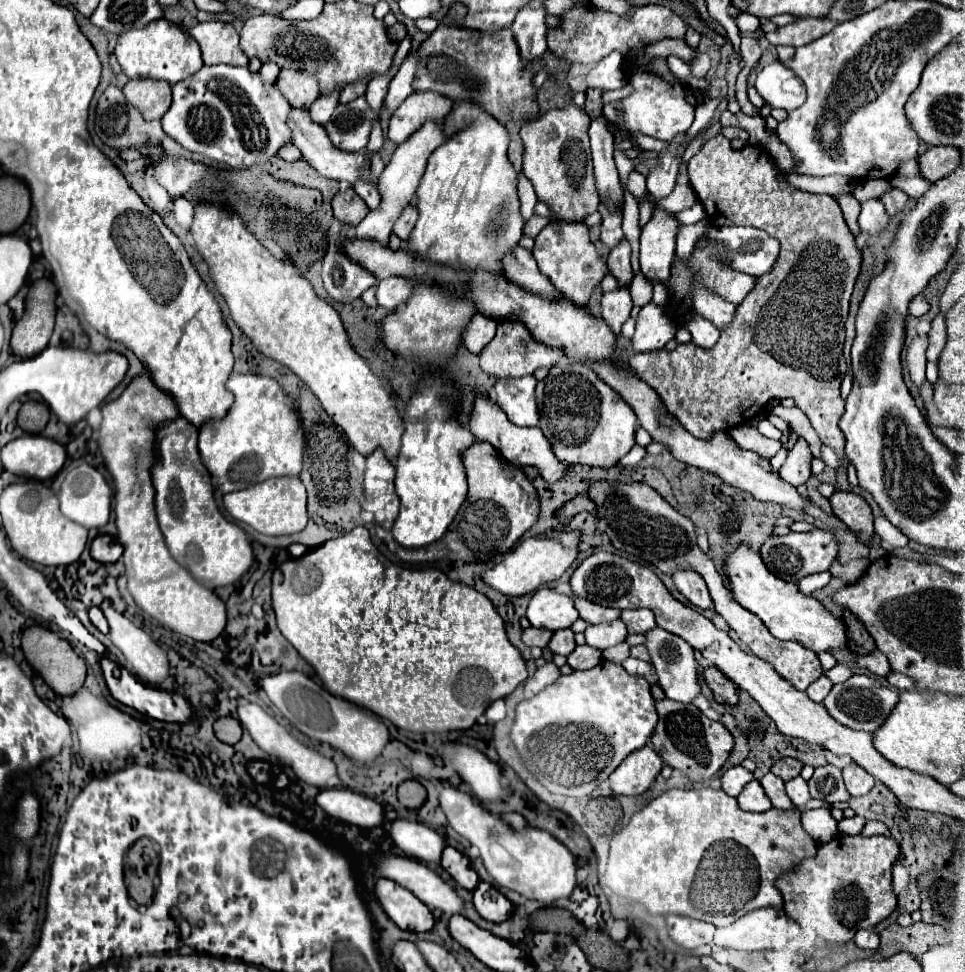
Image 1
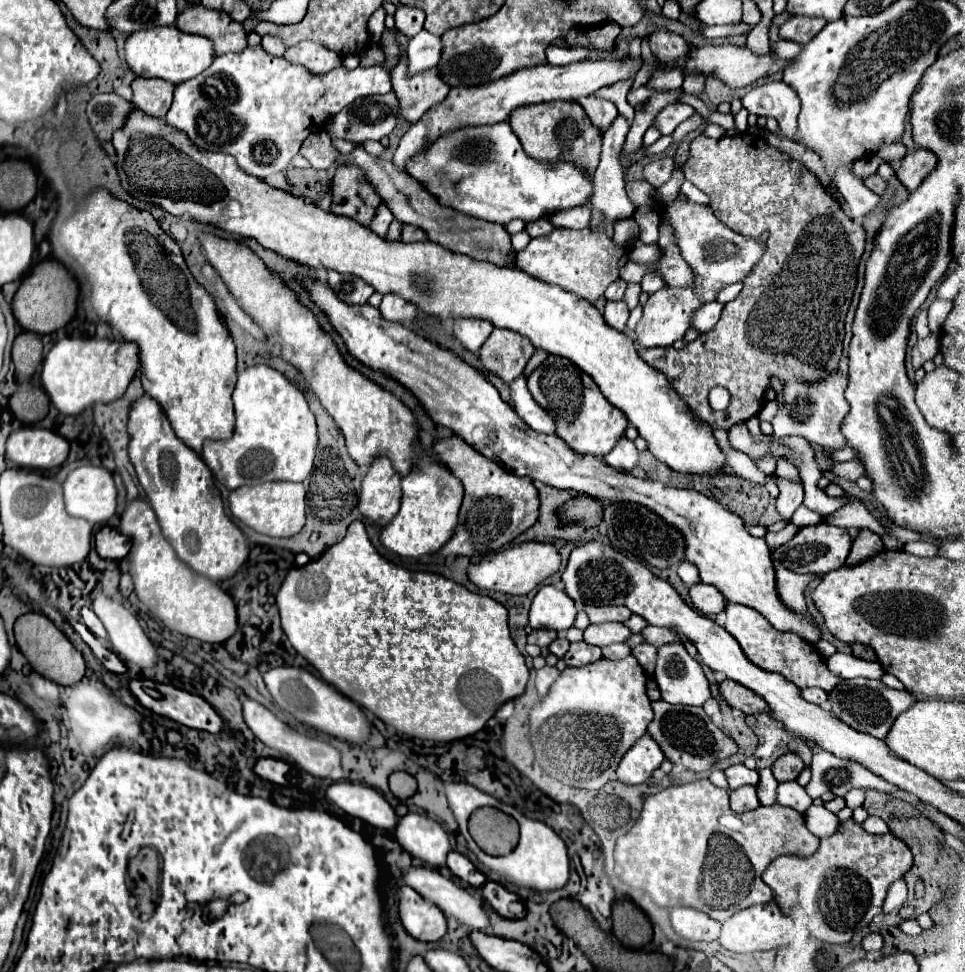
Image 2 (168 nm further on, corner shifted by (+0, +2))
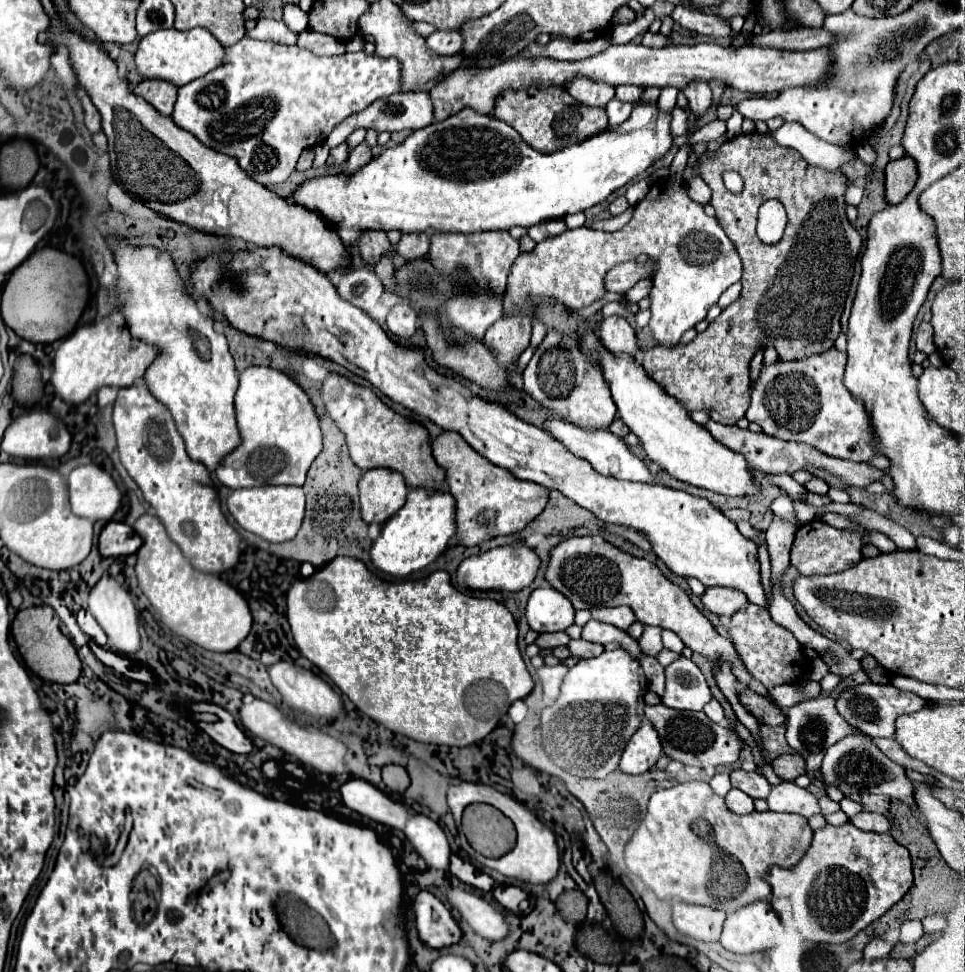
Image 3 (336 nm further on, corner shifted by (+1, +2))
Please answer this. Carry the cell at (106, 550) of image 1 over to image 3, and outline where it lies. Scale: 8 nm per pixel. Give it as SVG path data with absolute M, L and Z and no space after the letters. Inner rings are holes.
M109 521L101 535L99 535L99 553L103 557L123 557L131 555L141 547L139 535L135 531L119 521Z

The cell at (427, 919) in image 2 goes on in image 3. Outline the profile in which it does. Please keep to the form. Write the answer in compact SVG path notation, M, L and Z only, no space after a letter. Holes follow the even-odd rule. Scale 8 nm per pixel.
M429 891L417 893L413 901L413 909L415 909L415 927L419 939L427 947L441 949L461 939L461 929L455 923L451 911Z

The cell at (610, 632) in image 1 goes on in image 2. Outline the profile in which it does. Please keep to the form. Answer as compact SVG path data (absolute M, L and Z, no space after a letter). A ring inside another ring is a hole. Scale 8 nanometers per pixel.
M600 623L600 625L588 625L584 629L584 641L590 645L606 647L612 643L626 643L632 633L624 623Z

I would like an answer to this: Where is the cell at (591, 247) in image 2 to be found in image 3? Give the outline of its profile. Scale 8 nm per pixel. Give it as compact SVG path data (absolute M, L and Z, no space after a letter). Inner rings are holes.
M661 179L661 181L655 181L651 185L651 191L647 193L647 197L637 203L631 221L623 229L619 229L615 233L607 233L607 231L593 231L589 227L579 227L579 229L571 229L557 237L549 237L549 239L537 243L531 253L521 253L515 259L509 279L507 279L507 301L505 303L509 309L505 309L505 313L509 313L511 307L519 301L527 301L527 303L543 301L547 297L553 297L571 309L589 307L589 305L593 305L593 301L601 301L601 293L607 293L607 289L605 289L607 271L623 261L637 259L641 253L659 261L659 269L653 277L653 289L649 295L649 299L651 299L649 329L653 333L655 343L663 345L663 347L677 345L681 335L687 329L695 327L699 321L705 319L709 307L717 303L721 293L729 285L733 285L741 279L741 257L739 257L735 245L731 243L731 239L725 235L725 231L717 223L717 219L709 217L703 211L703 207L687 195L683 183Z

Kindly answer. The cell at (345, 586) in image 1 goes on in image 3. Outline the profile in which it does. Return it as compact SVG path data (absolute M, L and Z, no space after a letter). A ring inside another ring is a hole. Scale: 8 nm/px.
M335 557L323 569L317 569L311 577L307 579L297 579L291 589L287 591L287 619L291 625L293 641L299 647L301 655L307 657L315 667L319 667L339 689L345 693L353 705L371 717L375 723L385 725L393 733L401 733L409 739L421 741L421 743L433 743L433 745L455 745L455 747L465 747L471 745L479 739L483 739L487 733L491 733L499 719L507 713L509 705L517 699L525 699L531 689L533 681L531 675L521 659L519 647L517 647L517 625L513 621L513 615L507 611L505 605L493 601L493 599L477 599L459 593L453 585L451 579L445 571L435 571L433 575L421 579L421 581L401 581L401 583L391 583L383 581L377 575L373 575L363 561L353 559L353 557Z

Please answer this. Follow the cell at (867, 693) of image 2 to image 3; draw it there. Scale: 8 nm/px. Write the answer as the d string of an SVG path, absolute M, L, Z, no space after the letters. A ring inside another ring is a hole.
M871 681L845 689L837 699L837 711L841 713L841 717L849 725L853 725L855 729L859 729L871 737L893 737L897 715L915 713L915 711L923 709L925 705L927 705L927 701L915 693L899 691L897 687L893 687L889 683L879 685L879 683L871 683Z

